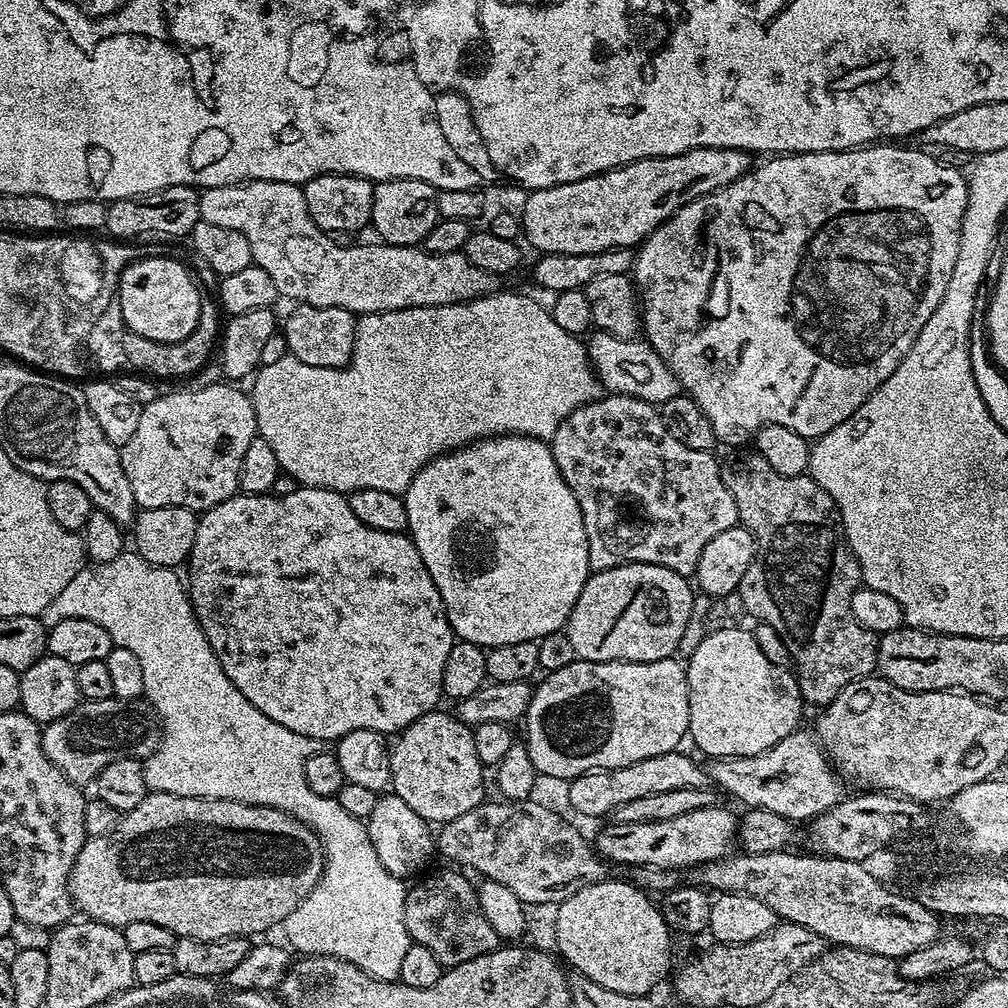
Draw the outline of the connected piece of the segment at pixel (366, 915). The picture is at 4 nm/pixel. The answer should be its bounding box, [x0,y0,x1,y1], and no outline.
[39,550,410,981]

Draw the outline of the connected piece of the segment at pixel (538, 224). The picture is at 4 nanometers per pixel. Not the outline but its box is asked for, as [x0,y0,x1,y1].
[522,148,750,254]

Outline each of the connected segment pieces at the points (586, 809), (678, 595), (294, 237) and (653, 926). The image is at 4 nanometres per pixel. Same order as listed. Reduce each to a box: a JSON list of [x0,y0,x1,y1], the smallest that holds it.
[[567,750,710,817],[566,564,694,664],[199,180,498,314],[555,878,673,996]]

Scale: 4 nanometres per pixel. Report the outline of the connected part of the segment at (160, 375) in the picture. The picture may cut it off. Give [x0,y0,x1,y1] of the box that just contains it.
[124,299,222,382]

